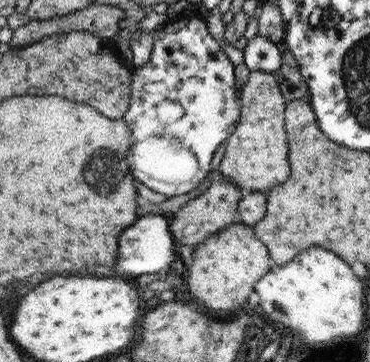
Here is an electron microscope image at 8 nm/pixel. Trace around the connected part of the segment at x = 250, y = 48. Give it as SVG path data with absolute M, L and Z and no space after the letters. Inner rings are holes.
M257 35L253 40L248 40L242 51L244 63L253 72L265 70L275 74L281 66L281 52L277 45L263 36Z

